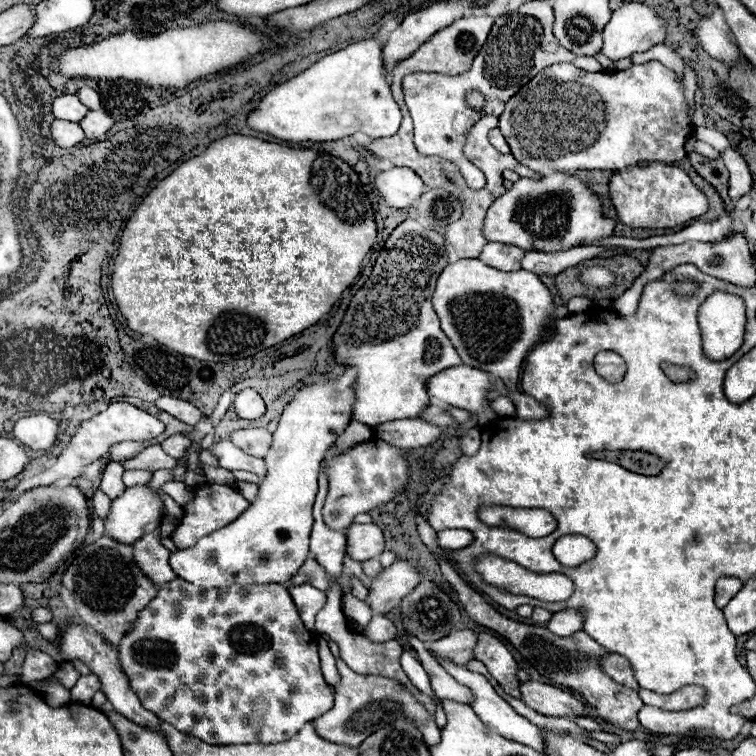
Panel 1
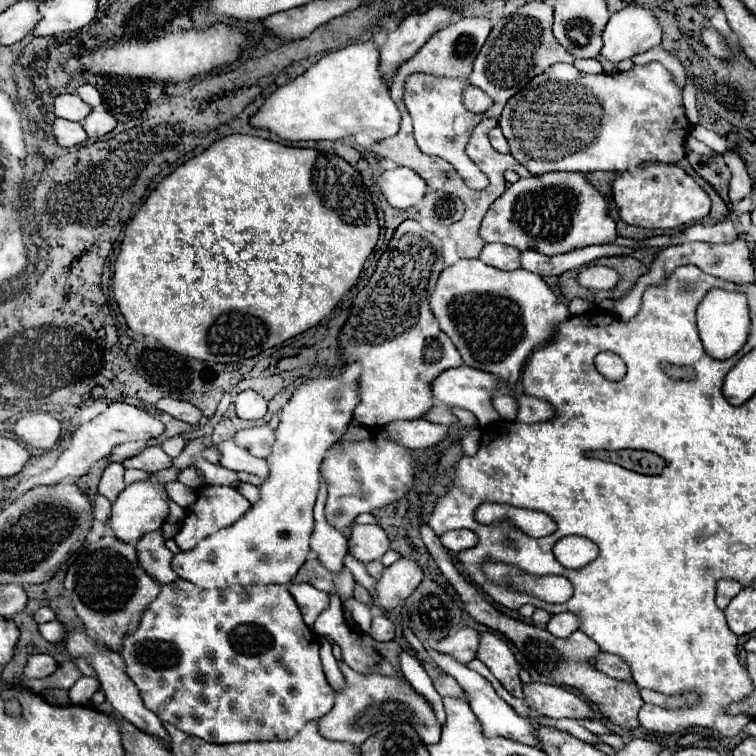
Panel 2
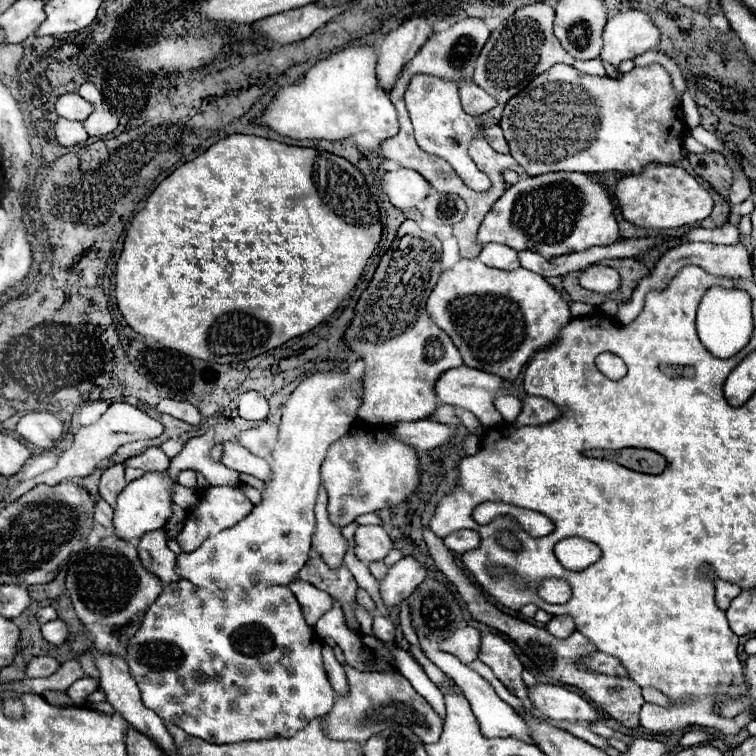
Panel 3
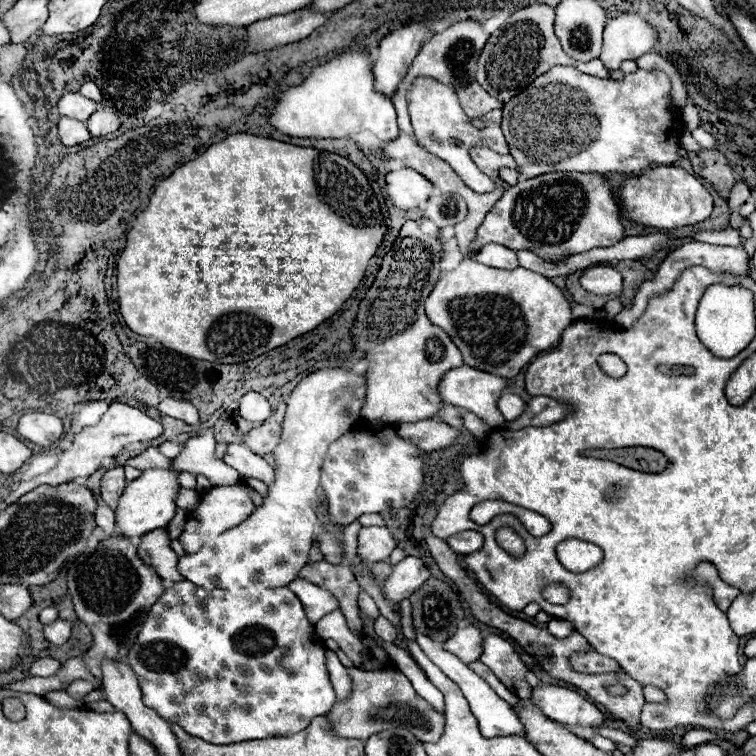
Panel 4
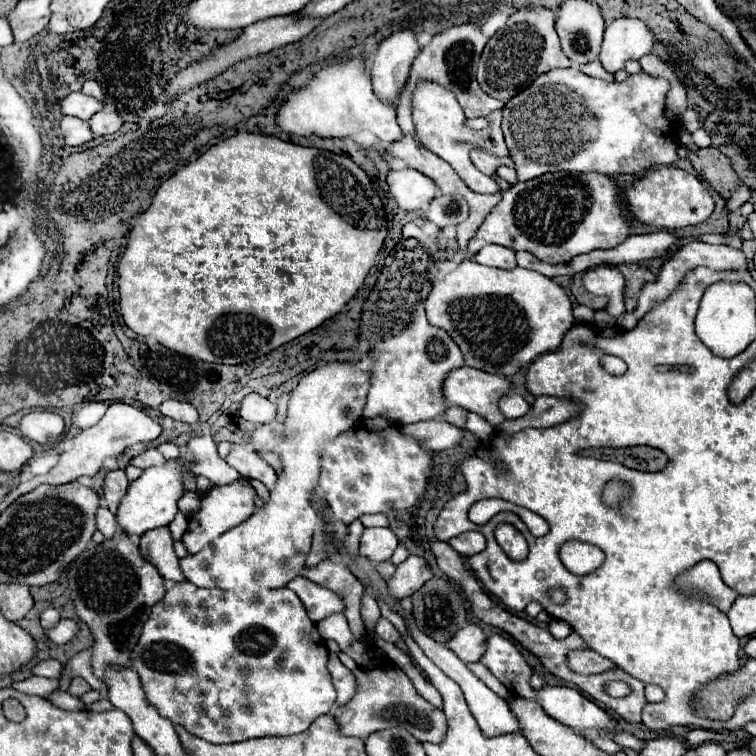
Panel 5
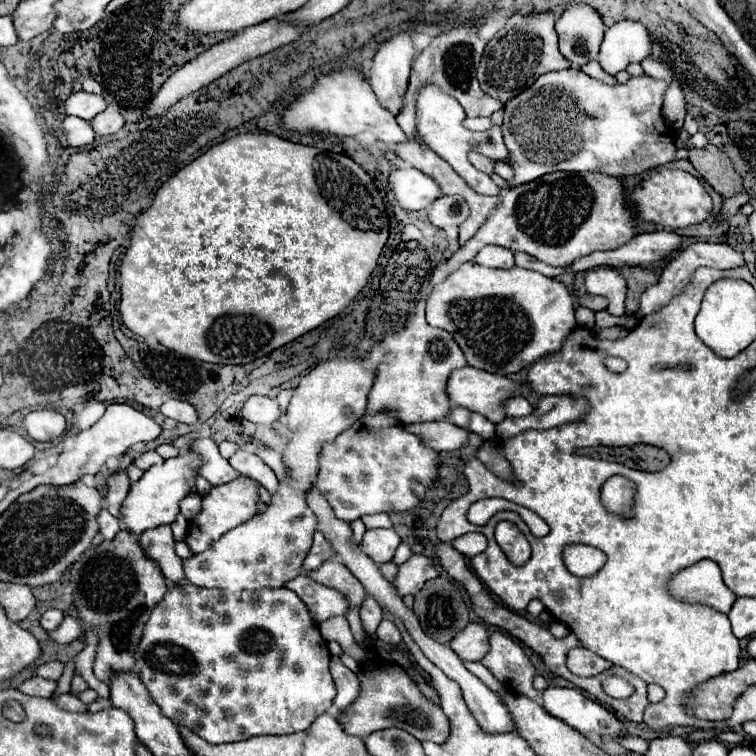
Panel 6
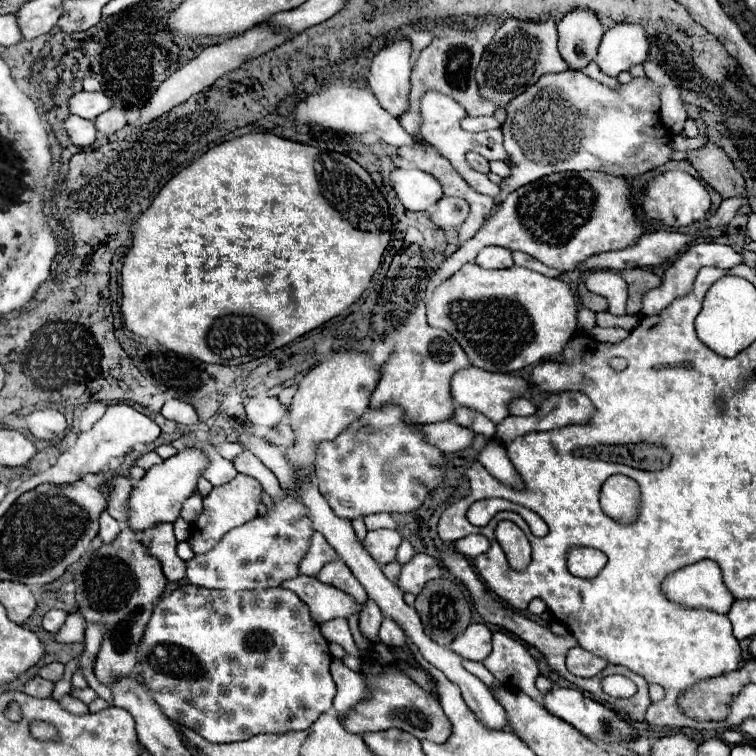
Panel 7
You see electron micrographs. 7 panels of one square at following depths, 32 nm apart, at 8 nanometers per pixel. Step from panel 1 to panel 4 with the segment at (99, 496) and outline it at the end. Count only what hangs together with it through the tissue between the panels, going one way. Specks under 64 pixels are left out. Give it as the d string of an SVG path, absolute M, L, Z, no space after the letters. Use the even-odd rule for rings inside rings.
M100 502L98 508L96 508L96 524L104 530L106 536L112 536L114 534L114 528L116 528L114 512L104 502Z

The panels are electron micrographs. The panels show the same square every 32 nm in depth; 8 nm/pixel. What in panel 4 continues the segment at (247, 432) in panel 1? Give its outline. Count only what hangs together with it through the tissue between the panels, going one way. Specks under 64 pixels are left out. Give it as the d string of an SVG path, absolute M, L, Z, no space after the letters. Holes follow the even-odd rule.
M266 422L266 424L262 424L260 428L254 428L252 432L248 432L246 438L244 438L244 444L246 444L252 452L256 452L258 456L270 454L270 452L276 448L278 440L280 440L280 430L282 430L280 424L276 424L276 422Z

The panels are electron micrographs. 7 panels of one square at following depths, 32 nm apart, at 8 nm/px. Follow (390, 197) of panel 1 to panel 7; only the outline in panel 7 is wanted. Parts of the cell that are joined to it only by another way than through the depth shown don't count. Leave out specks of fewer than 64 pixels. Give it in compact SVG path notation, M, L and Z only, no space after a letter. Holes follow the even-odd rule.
M398 168L390 174L390 182L398 194L398 200L412 212L430 210L444 196L442 184L434 176L428 176L428 172L420 172L418 168Z

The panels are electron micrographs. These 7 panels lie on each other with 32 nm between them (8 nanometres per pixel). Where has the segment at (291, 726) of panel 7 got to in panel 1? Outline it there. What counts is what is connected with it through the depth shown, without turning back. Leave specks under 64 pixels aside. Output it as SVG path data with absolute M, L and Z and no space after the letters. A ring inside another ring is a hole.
M176 578L172 582L166 582L160 586L158 596L140 612L140 618L130 634L126 634L120 642L120 662L122 668L126 670L134 690L138 692L142 704L154 712L162 722L168 722L176 726L180 732L196 736L208 744L214 746L228 746L228 744L274 744L274 742L284 742L292 738L306 722L316 720L324 712L328 712L334 704L334 692L326 684L322 670L320 670L320 658L318 658L318 644L314 636L306 630L306 626L300 620L300 614L292 602L292 596L282 584L256 584L256 586L238 586L236 588L198 588L182 578Z

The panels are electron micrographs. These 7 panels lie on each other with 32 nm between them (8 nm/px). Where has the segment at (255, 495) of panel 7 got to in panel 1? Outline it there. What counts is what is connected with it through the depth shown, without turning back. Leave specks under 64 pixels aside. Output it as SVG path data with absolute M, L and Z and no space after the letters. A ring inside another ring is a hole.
M202 484L194 490L194 500L184 506L184 518L180 520L180 526L176 528L176 532L172 534L172 540L180 550L184 550L184 548L196 544L196 540L200 540L200 536L216 532L216 530L224 528L226 524L230 524L232 520L236 520L248 506L250 506L250 502L246 498L242 498L242 494L238 494L230 486Z

